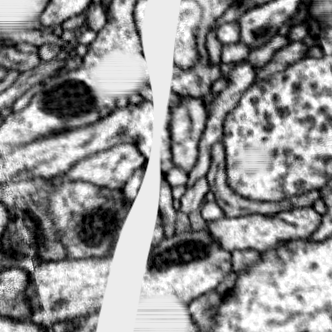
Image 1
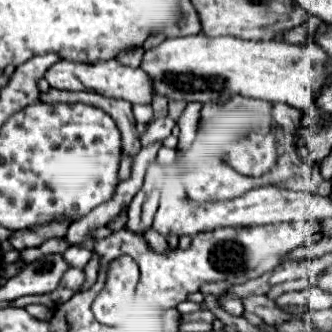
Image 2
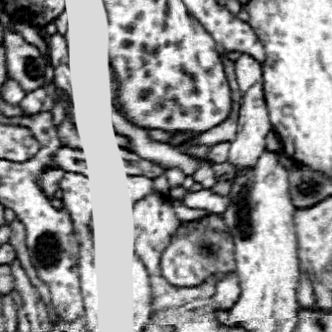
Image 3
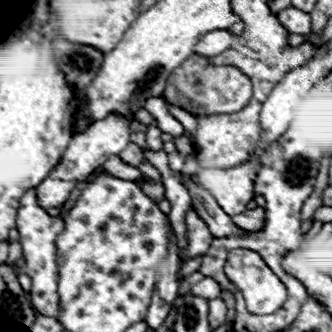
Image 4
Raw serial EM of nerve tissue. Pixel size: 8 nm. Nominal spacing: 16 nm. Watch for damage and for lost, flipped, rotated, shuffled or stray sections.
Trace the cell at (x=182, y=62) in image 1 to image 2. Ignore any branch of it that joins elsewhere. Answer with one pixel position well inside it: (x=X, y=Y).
(x=112, y=307)

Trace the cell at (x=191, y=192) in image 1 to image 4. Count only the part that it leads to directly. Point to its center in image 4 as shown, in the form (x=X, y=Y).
(x=154, y=142)

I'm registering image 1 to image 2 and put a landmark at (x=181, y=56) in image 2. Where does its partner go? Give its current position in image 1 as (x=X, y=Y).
(x=196, y=276)

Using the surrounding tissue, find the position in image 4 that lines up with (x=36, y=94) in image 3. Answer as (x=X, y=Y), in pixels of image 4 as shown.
(x=199, y=293)

